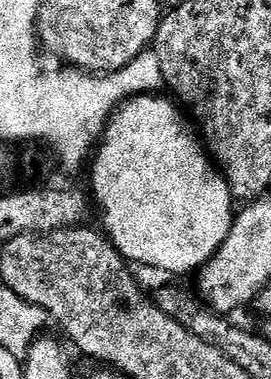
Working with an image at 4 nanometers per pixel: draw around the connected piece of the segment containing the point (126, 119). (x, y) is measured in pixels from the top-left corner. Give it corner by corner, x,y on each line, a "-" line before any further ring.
142,94
128,99
116,111
102,145
90,162
90,194
95,205
104,210
103,233
124,259
132,264
141,262
156,270
165,270
168,274
188,274
191,270
192,273
199,271
208,263
226,240
234,221
234,199
228,182
214,165
197,127
171,97
160,97
164,96

